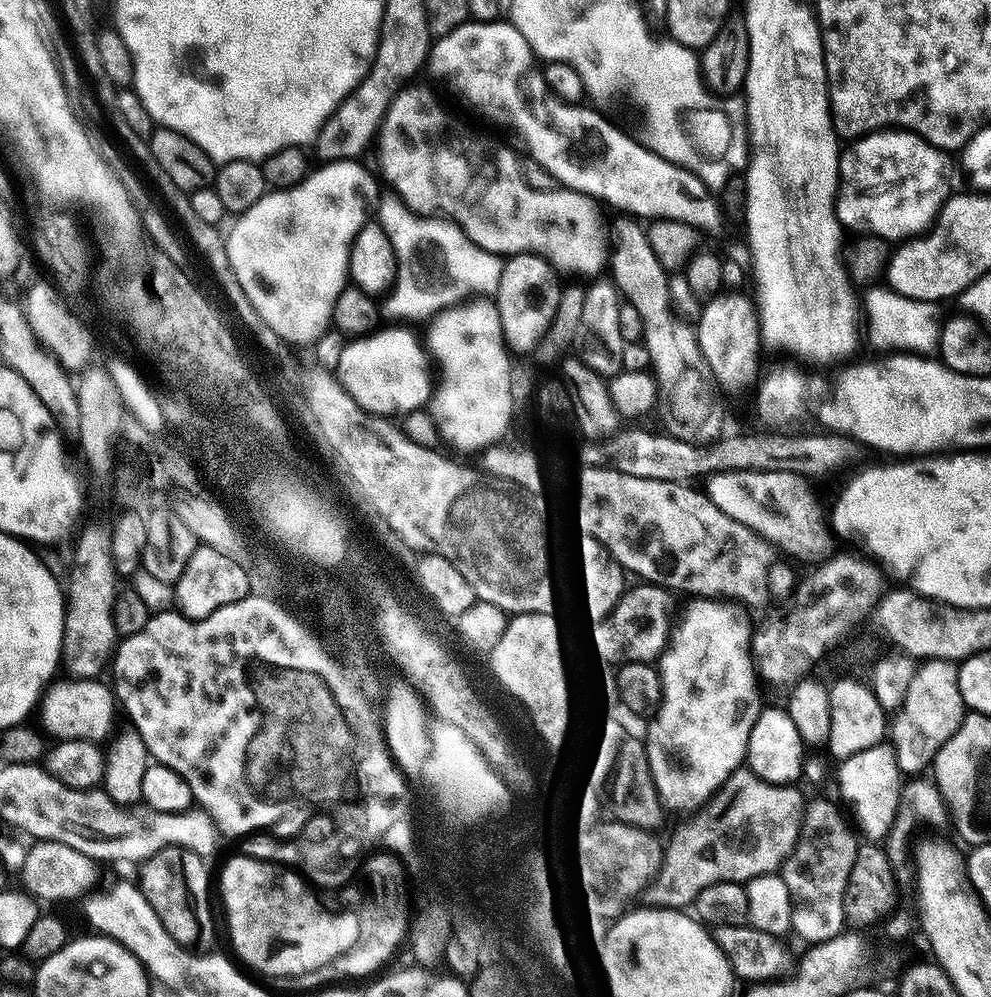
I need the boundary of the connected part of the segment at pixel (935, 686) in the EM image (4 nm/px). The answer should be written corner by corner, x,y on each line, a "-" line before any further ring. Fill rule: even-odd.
926,660
917,667
913,680
910,682
910,690
906,696
905,704
897,713
894,720
894,747
899,760
899,766
905,774
920,774
923,768
933,767
938,750
946,746
946,742
958,730
958,726
964,721
966,709
962,702
962,690
958,688
958,667
951,660

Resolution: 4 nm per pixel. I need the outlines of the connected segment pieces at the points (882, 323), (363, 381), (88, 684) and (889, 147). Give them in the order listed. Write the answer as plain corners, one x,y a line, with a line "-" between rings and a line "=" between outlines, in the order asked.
872,286
865,292
868,293
863,293
862,308
866,313
866,340
880,354
932,354
939,349
942,317
940,318
940,312
936,309
939,307
933,301
910,298
887,286
=
380,326
365,335
349,339
336,360
336,379
346,394
373,416
396,418
411,413
421,409
432,394
434,376
428,373
430,357
421,337
408,329
411,327
400,327
404,328
=
103,679
72,680
68,684
53,682
48,685
38,705
40,724
45,737
53,741
88,740
92,744
107,741
113,735
112,715
118,712
118,701
=
881,130
851,141
840,157
836,213
841,224
889,242
903,242
927,232
950,195
948,160
949,153
903,130

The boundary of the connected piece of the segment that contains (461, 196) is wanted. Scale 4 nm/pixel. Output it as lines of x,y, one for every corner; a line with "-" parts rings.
412,84
401,87
399,91
393,95
392,101
388,104
388,109
384,111
384,119
380,121
380,127
374,137
374,152
376,148
376,160
380,163
380,172
384,175
384,180
389,184
391,191
400,197
401,202
406,205
411,212
417,212
419,216
439,216
452,223
458,225
466,234
466,238
470,238
470,242
474,242
478,246
482,246
482,250
490,250
496,256
509,257
517,256
520,252
529,252
535,256
540,256
543,260
548,261
557,273
568,276
592,276
597,275
596,268
605,267
606,261
610,256
610,232
600,221
601,205
592,197
582,194
581,192
571,192
568,188
557,187
550,192
542,190
534,190
526,182
524,177
524,166
521,157
516,157
517,149
511,148
508,144
503,144
500,140
495,140
492,136
483,136
480,132
475,132
468,124
463,124
456,116
451,116
438,101
432,97
432,92
424,84

